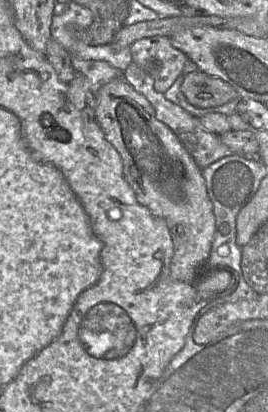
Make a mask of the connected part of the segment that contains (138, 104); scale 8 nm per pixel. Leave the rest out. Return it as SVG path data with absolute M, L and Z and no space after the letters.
M116 78L103 85L94 96L96 121L106 140L122 158L125 180L133 189L138 202L148 208L153 216L164 219L170 229L174 243L171 278L178 282L194 282L209 259L215 234L213 205L207 193L202 170L174 132L156 118L150 102L124 78Z

